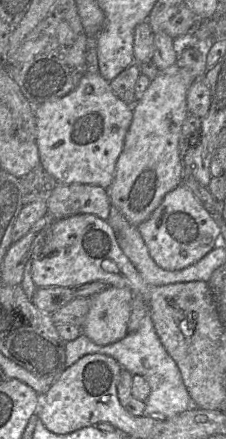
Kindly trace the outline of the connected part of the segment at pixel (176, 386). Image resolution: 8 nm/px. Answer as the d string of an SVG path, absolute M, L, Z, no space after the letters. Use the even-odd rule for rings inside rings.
M147 311L135 332L128 333L117 342L103 346L97 345L82 332L76 339L65 342L65 368L73 365L84 355L93 353L100 353L114 358L122 368L132 375L141 375L146 380L150 387L150 394L144 401L143 416L164 420L195 408L194 402L183 383L177 364L158 338L149 311Z

